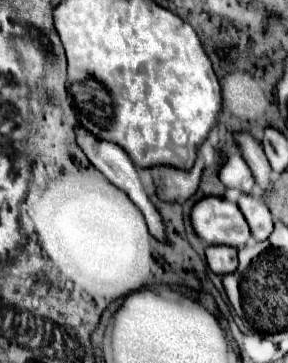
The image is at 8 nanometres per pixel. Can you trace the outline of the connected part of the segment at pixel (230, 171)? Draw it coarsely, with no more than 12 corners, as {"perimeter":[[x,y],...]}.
{"perimeter":[[238,152],[220,170],[220,182],[246,194],[254,176]]}

